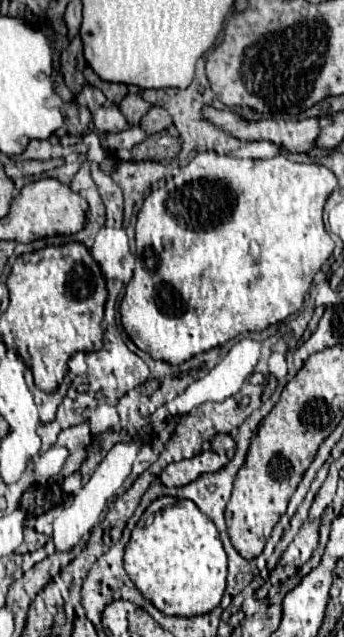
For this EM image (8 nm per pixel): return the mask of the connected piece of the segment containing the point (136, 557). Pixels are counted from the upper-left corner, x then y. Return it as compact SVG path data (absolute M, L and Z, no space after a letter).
M164 496L154 500L136 524L126 546L124 568L136 588L168 616L202 616L220 604L226 588L228 558L220 534L192 500Z

